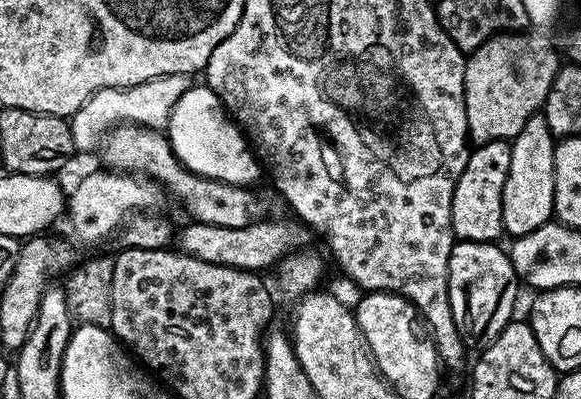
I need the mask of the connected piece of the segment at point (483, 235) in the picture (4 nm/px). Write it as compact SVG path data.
M489 141L478 145L473 150L460 175L452 195L452 227L458 241L488 241L491 243L503 236L502 228L502 196L504 195L504 179L508 179L508 163L510 162L510 141Z

